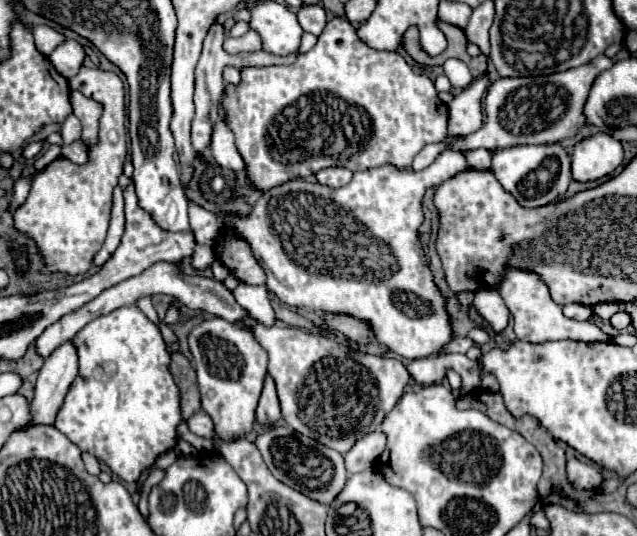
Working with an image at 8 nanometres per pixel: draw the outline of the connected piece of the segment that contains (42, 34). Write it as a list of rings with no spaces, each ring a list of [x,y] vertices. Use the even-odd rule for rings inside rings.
[[[36,26],[36,28],[32,30],[32,34],[34,34],[36,48],[38,48],[44,56],[48,56],[48,54],[64,40],[64,36],[58,34],[58,32],[56,32],[54,28],[50,28],[50,26]]]

